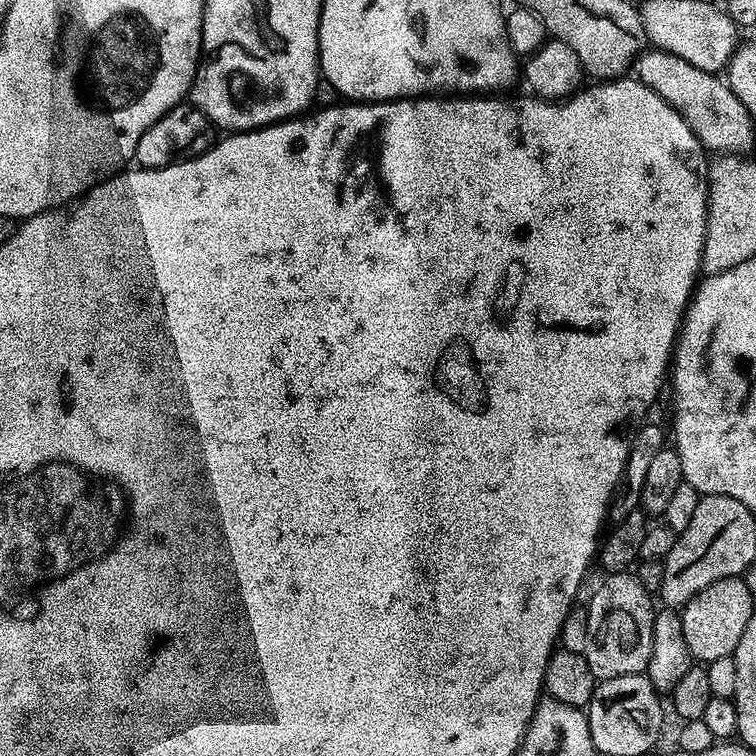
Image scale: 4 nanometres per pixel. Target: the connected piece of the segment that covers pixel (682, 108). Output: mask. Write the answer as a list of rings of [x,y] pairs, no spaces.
[[[660,48],[641,51],[634,60],[634,76],[648,88],[652,88],[690,126],[705,149],[712,154],[751,153],[754,140],[752,123],[737,98],[719,75],[698,70],[682,58]]]

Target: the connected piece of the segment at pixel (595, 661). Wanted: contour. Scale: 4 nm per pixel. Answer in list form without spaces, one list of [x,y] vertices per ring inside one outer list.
[[[609,573],[604,579],[587,605],[587,649],[583,652],[591,674],[597,681],[643,673],[647,669],[656,613],[651,593],[641,586],[633,573]]]

